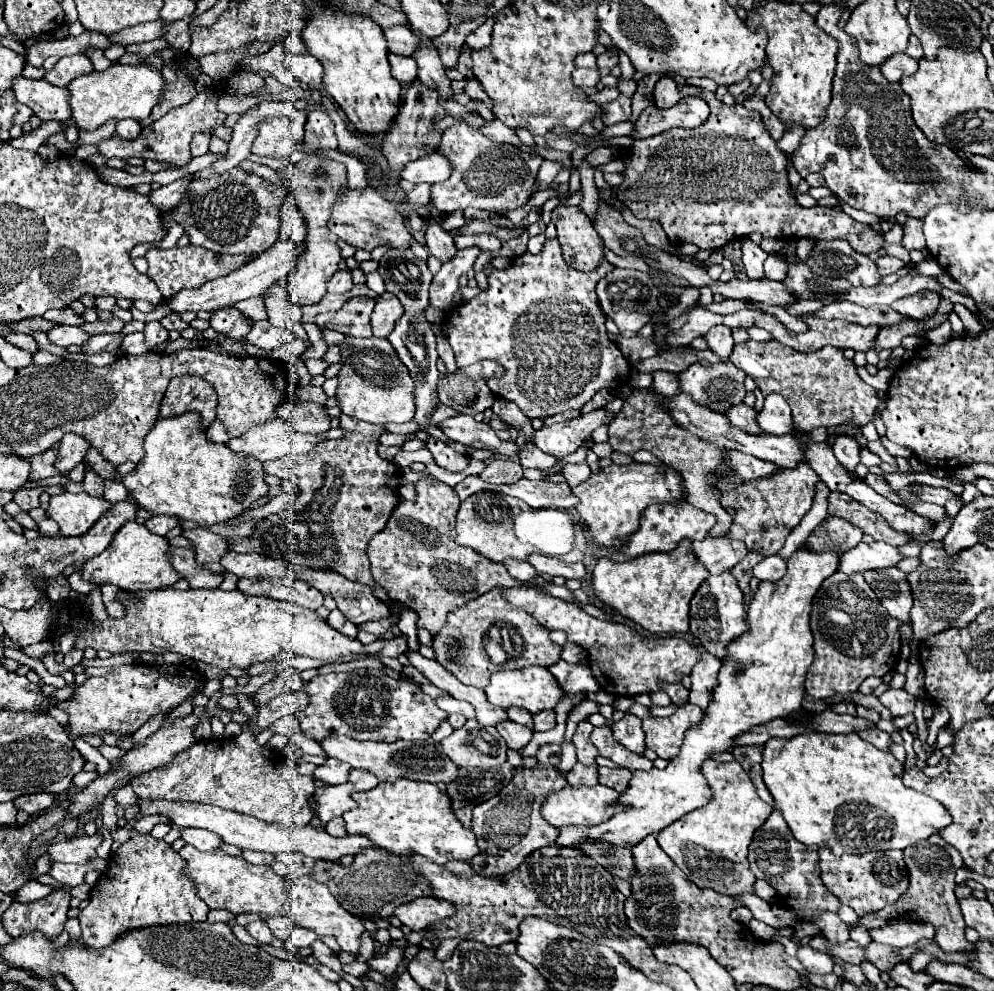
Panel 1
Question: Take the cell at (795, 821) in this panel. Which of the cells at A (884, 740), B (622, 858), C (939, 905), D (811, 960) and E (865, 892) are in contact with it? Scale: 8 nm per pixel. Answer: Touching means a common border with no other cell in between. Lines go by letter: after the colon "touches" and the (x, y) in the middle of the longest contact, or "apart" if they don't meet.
A: touches (871, 743)
B: apart
C: touches (921, 841)
D: apart
E: touches (857, 853)

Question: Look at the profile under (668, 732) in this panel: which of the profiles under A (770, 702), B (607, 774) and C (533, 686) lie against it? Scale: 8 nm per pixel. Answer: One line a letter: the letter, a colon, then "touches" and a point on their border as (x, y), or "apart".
A: touches (684, 736)
B: apart
C: apart

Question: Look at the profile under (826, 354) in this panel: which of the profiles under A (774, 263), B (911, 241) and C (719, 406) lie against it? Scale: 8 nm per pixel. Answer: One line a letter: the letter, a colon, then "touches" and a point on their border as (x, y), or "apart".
A: apart
B: apart
C: touches (738, 368)

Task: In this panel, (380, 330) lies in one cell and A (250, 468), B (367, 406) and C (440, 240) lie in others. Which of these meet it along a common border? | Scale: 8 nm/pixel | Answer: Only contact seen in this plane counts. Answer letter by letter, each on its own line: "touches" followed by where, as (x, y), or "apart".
A: apart
B: touches (379, 337)
C: apart

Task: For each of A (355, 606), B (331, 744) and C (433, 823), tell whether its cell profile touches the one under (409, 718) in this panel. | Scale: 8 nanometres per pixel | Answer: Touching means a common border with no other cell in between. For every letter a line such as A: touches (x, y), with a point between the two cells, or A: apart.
A: apart
B: touches (375, 740)
C: apart

